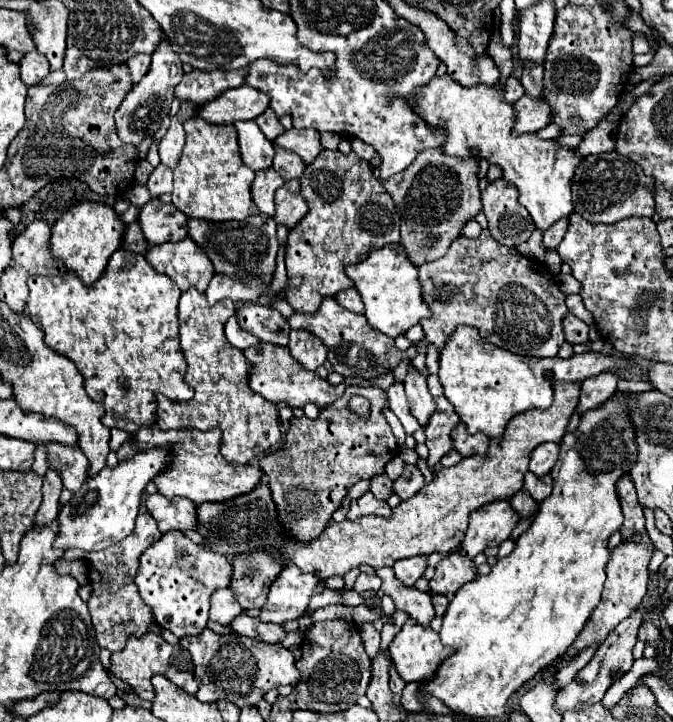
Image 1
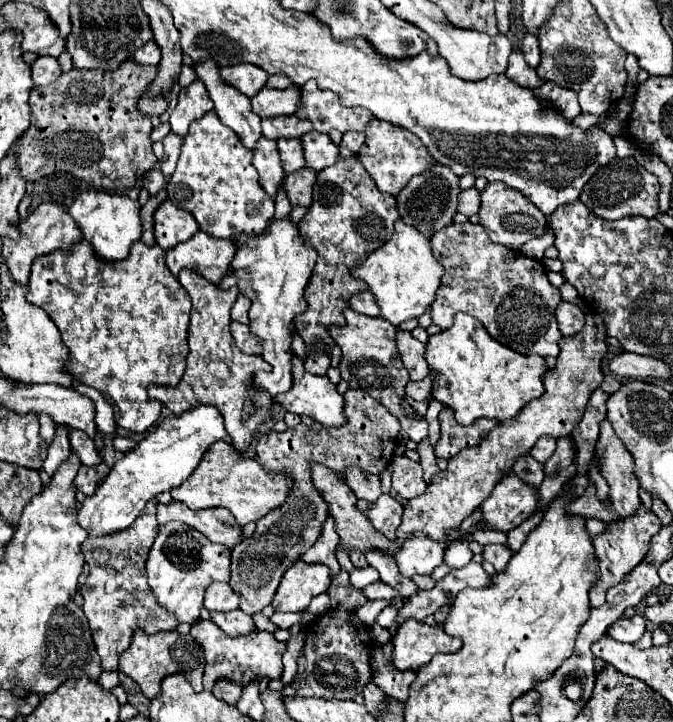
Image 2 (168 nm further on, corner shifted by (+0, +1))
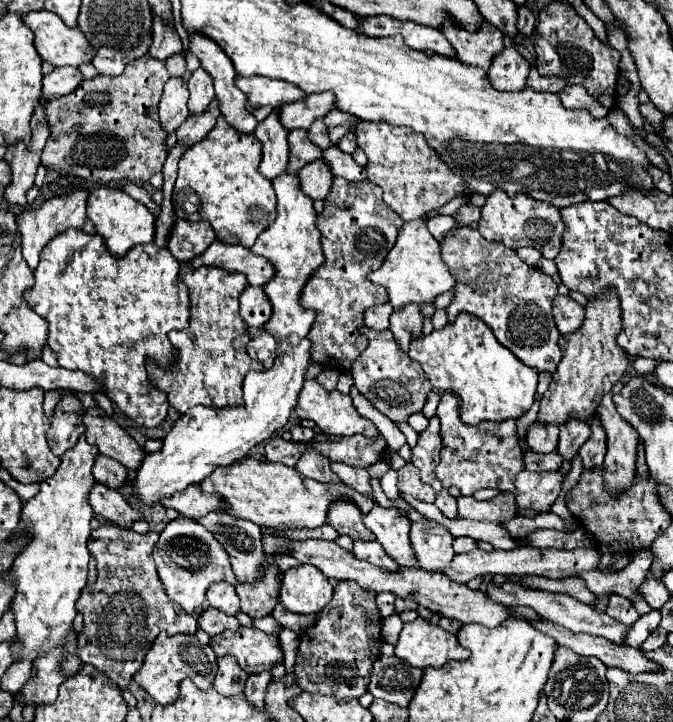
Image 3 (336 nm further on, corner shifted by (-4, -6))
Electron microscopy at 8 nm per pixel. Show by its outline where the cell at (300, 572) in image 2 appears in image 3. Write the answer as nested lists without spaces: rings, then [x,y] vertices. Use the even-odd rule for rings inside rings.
[[[299,564],[283,574],[281,580],[281,604],[289,612],[317,614],[333,596],[329,578],[313,564]]]

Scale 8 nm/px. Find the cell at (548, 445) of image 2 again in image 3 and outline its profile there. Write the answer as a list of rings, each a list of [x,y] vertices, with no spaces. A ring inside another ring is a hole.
[[[533,422],[527,430],[527,444],[533,452],[547,454],[557,448],[559,438],[559,426],[557,424],[539,424]]]

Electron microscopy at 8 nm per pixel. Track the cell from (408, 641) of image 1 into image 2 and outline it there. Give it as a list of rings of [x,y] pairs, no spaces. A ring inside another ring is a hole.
[[[407,619],[393,635],[393,663],[401,671],[417,671],[427,665],[433,655],[455,653],[459,647],[461,641],[449,637],[441,627],[429,627],[421,621]]]

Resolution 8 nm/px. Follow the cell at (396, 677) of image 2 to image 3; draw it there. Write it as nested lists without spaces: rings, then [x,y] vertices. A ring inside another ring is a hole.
[[[379,656],[373,662],[371,682],[367,690],[375,698],[383,698],[387,702],[407,706],[421,682],[423,670],[411,668],[405,660],[397,656]]]

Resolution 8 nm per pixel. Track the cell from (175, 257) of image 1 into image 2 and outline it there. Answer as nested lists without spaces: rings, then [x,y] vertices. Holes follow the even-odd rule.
[[[199,231],[189,241],[175,245],[175,249],[169,249],[165,253],[165,263],[175,277],[181,269],[193,269],[217,285],[221,277],[225,277],[233,255],[235,245],[231,239],[217,239],[205,231]]]

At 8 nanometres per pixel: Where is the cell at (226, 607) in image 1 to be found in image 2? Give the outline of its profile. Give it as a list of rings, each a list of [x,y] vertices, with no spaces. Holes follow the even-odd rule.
[[[211,583],[205,591],[205,609],[215,611],[233,611],[239,607],[239,597],[233,593],[229,583]]]

